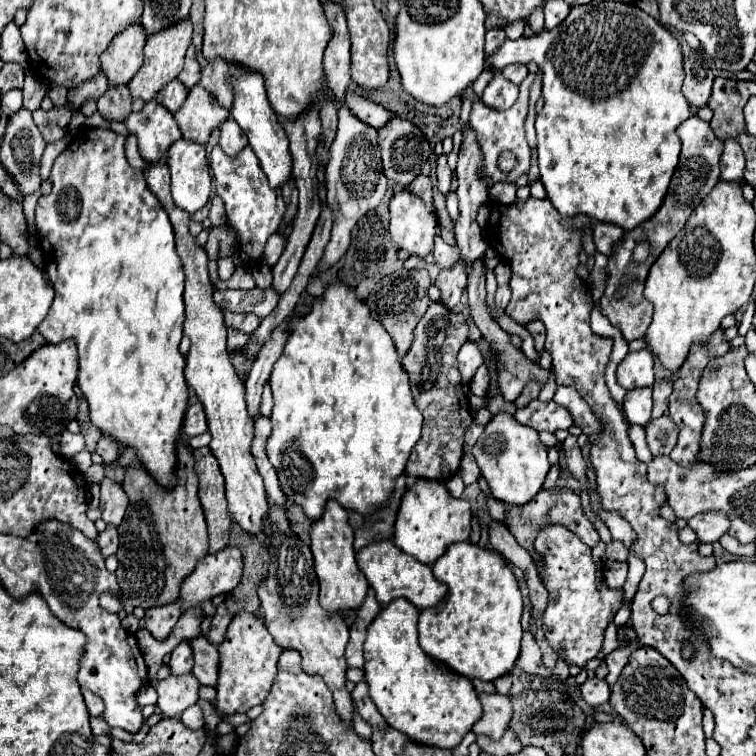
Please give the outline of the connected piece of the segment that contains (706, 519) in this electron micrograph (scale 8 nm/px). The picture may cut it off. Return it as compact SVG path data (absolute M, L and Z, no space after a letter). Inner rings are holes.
M704 513L692 517L688 521L688 527L696 533L698 543L714 543L726 533L726 519L716 513ZM714 531L720 535L714 535Z

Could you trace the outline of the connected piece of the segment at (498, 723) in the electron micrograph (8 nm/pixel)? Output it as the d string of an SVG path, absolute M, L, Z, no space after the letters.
M480 693L478 695L480 703L482 703L482 717L480 721L474 723L472 727L472 733L476 735L488 735L492 739L500 739L502 733L506 731L508 727L508 721L512 717L512 703L506 695L500 695L500 693Z

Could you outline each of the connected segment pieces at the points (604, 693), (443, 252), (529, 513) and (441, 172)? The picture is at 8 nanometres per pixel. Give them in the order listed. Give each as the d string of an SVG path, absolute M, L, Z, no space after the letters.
M594 677L594 679L586 679L586 683L580 685L582 697L590 707L598 707L602 703L606 703L610 699L610 687L606 681Z
M436 235L432 255L434 255L434 261L436 261L438 267L448 267L448 265L454 265L454 263L456 263L458 251L456 251L456 247L454 247L450 241L446 241L442 235Z
M564 487L564 489L540 489L540 493L536 493L536 497L530 503L524 503L524 505L506 505L506 527L516 537L516 541L524 549L528 549L528 553L534 557L536 567L538 567L540 555L534 551L534 539L540 533L540 529L544 529L548 525L574 525L574 534L578 535L586 545L596 547L600 543L598 531L594 529L592 521L582 511L580 495L574 493L568 487Z
M440 155L438 157L438 167L436 167L436 181L438 181L438 189L442 193L450 191L450 183L452 183L452 169L448 167L448 157Z

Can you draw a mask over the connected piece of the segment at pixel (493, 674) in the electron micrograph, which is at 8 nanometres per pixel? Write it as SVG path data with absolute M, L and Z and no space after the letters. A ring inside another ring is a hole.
M460 541L436 559L432 571L448 585L448 593L436 607L420 611L420 647L432 659L470 679L494 681L510 673L520 655L522 595L506 559L494 549Z

